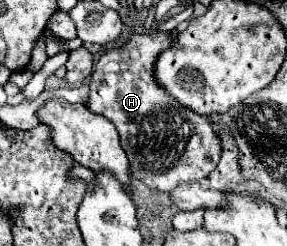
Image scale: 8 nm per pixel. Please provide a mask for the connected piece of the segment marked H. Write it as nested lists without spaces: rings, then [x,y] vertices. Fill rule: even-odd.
[[[170,33],[132,35],[124,45],[104,51],[104,55],[98,57],[90,77],[90,101],[88,101],[88,109],[92,113],[104,115],[116,125],[122,147],[130,159],[132,175],[150,189],[162,193],[174,191],[180,183],[194,183],[202,177],[208,177],[216,169],[222,151],[214,127],[208,123],[208,117],[196,115],[194,111],[176,103],[164,89],[158,87],[154,79],[154,61],[158,53],[164,51],[170,43],[172,43]]]

